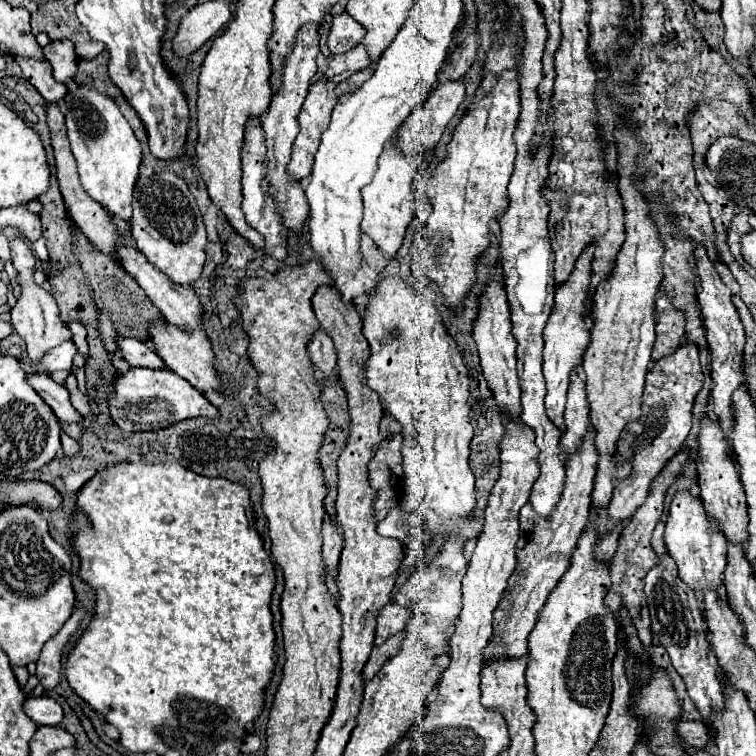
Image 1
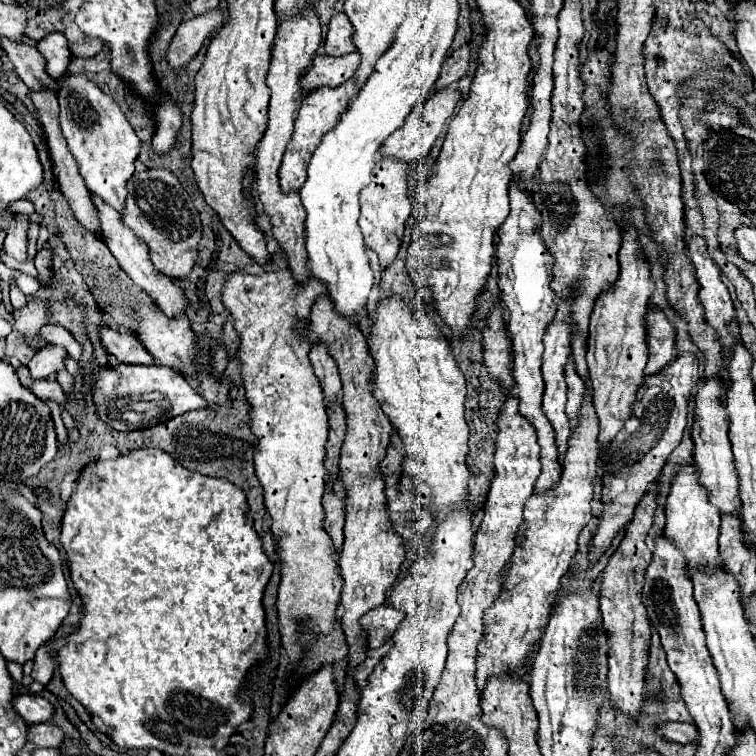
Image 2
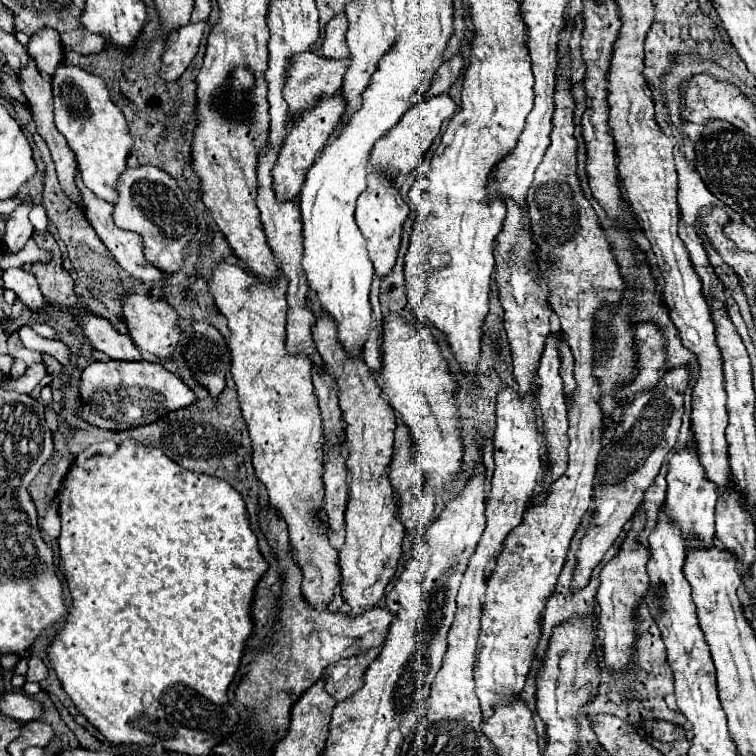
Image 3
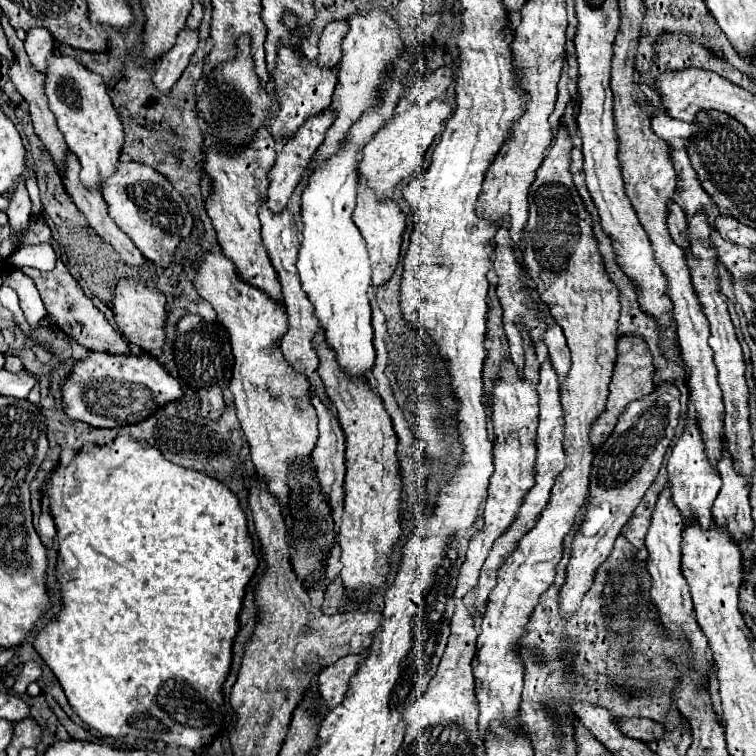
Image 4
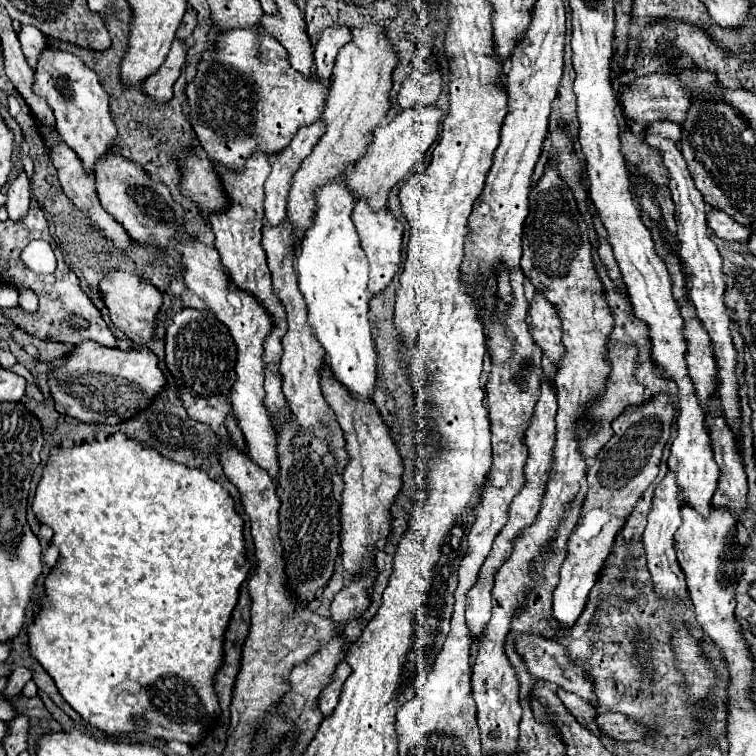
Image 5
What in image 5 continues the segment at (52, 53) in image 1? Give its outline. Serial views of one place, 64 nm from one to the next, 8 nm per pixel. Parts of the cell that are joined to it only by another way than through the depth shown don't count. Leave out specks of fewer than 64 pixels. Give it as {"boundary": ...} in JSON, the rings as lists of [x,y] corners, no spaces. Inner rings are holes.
{"boundary":[[[22,26],[20,34],[18,34],[18,40],[22,44],[22,52],[24,52],[28,64],[32,68],[36,68],[38,58],[40,58],[40,52],[48,46],[46,36],[38,28],[34,28],[34,26]]]}

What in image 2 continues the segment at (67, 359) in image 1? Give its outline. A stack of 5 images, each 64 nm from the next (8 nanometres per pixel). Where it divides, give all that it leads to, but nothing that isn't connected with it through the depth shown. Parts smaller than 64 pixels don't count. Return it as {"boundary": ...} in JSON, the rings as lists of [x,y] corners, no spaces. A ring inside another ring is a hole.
{"boundary":[[[52,344],[44,350],[38,350],[28,364],[32,378],[48,378],[50,374],[56,374],[56,372],[64,370],[66,368],[64,366],[66,358],[68,358],[68,352],[62,346]]]}

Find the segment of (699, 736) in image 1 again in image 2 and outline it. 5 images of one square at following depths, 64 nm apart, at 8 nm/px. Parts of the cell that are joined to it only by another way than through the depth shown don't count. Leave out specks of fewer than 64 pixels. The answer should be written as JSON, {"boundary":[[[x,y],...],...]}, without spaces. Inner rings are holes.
{"boundary":[[[664,722],[658,726],[658,732],[672,742],[678,744],[690,744],[698,740],[698,732],[696,732],[696,724],[688,724],[688,722]]]}

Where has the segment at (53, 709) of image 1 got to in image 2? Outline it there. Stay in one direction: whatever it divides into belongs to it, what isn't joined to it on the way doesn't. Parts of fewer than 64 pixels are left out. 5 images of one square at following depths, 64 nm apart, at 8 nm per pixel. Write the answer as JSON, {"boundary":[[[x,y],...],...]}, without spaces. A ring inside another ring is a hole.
{"boundary":[[[20,694],[14,698],[14,710],[28,722],[28,724],[40,724],[40,722],[52,722],[54,718],[54,706],[36,694]]]}

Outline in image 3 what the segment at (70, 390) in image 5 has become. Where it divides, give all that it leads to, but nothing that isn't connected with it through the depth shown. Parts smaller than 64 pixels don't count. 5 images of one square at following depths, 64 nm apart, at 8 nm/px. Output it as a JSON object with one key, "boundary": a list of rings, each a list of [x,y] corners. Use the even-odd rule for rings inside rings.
{"boundary":[[[110,360],[110,362],[92,362],[84,368],[82,372],[82,384],[80,384],[80,394],[82,394],[82,402],[86,402],[84,406],[84,420],[88,420],[94,426],[100,428],[108,428],[108,430],[130,430],[130,428],[138,428],[144,424],[152,424],[154,420],[158,420],[160,416],[166,416],[168,412],[176,412],[180,408],[188,408],[192,404],[196,404],[196,396],[194,392],[172,372],[168,372],[162,364],[152,364],[152,362],[120,362],[120,360]]]}

